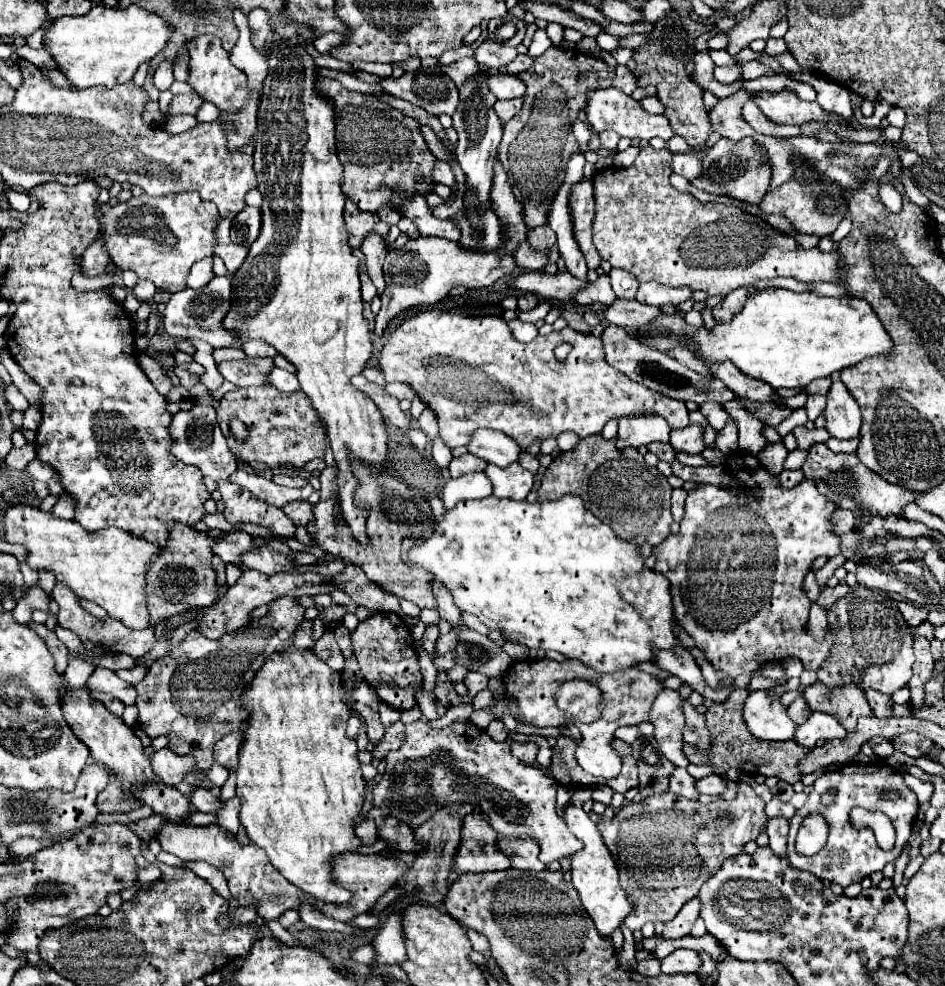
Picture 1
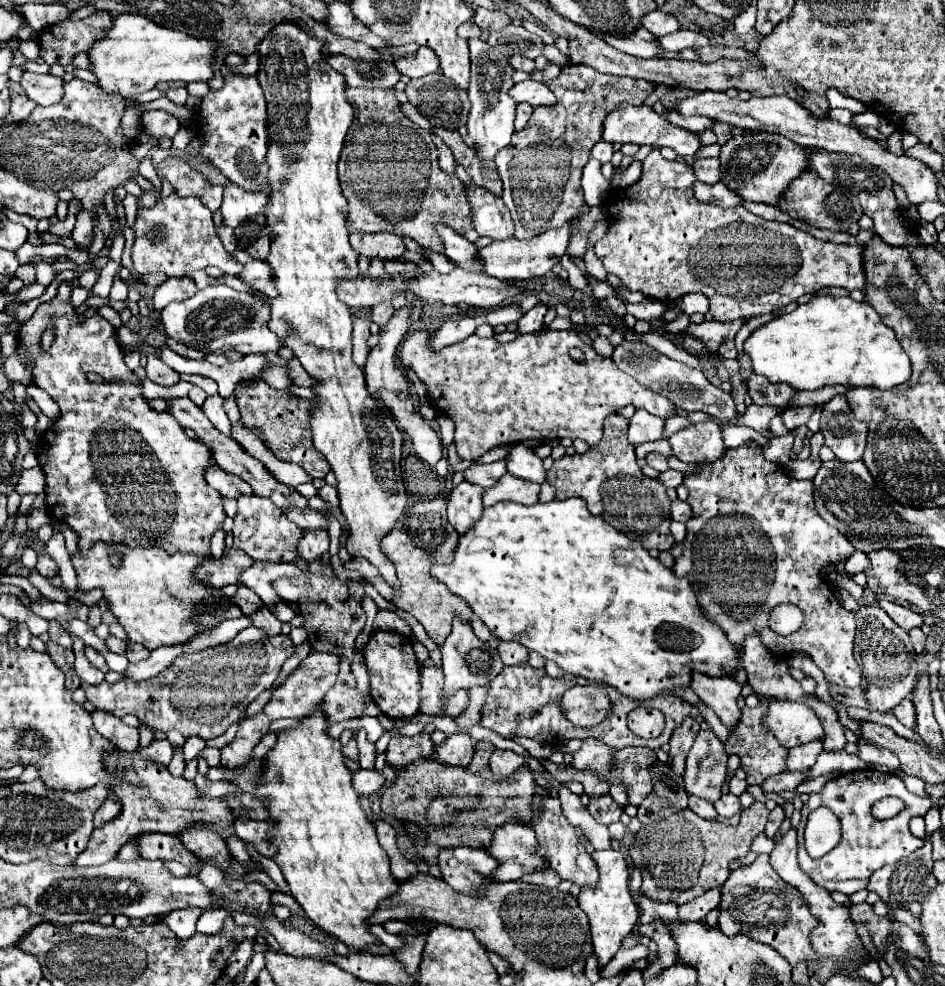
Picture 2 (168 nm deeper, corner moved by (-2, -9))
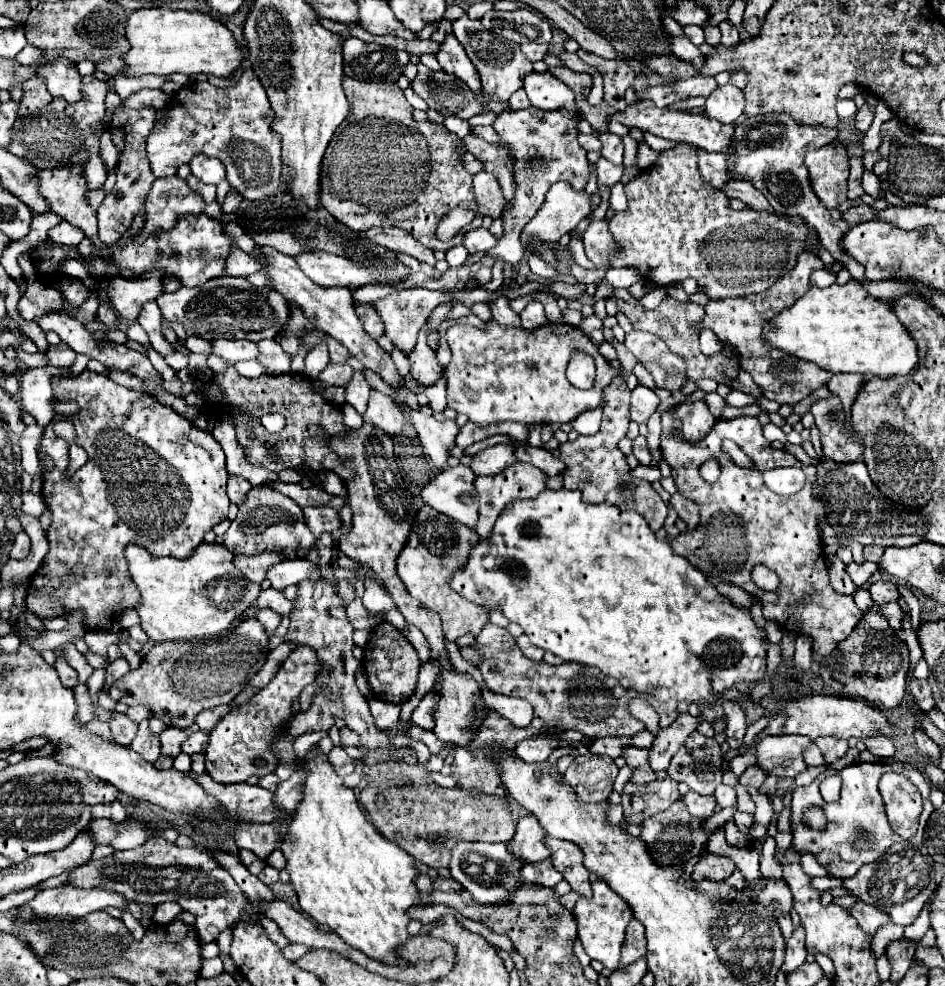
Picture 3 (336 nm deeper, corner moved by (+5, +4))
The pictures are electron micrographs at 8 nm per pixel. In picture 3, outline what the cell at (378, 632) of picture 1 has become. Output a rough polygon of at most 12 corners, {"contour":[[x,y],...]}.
{"contour":[[392,624],[372,630],[362,668],[372,694],[402,704],[420,658]]}

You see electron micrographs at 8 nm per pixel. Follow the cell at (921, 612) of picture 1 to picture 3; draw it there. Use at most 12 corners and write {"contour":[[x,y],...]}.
{"contour":[[890,580],[872,582],[868,592],[876,604],[898,598]]}

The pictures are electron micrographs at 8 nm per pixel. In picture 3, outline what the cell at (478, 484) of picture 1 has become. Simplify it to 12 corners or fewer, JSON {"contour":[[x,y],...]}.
{"contour":[[458,464],[420,492],[430,508],[476,528],[476,474]]}

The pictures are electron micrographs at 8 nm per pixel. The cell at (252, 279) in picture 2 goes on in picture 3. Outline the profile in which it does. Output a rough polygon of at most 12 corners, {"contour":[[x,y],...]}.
{"contour":[[268,256],[272,290],[296,302],[328,336],[396,392],[400,374],[388,352],[362,328],[348,288],[322,288],[294,258]]}

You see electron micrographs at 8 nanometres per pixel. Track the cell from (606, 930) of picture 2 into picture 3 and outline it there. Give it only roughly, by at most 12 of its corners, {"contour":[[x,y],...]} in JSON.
{"contour":[[602,880],[574,908],[578,938],[608,970],[620,964],[630,906]]}

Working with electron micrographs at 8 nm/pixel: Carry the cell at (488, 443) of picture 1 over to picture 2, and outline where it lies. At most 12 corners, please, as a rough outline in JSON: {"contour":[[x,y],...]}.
{"contour":[[527,445],[509,449],[507,471],[533,483],[545,481],[543,461]]}

